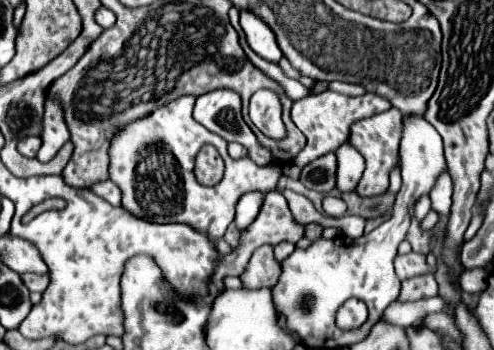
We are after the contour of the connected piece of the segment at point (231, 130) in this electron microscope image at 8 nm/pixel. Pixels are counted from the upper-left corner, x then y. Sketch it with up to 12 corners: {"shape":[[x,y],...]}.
{"shape":[[219,88],[199,96],[193,118],[243,144],[259,166],[273,160],[241,116],[241,96]]}

